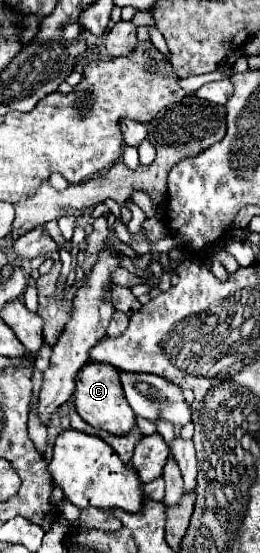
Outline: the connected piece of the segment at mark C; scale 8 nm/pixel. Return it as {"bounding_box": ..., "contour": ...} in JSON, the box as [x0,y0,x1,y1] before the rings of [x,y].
{"bounding_box":[73,363,135,435],"contour":[[[87,363],[81,373],[77,375],[77,387],[73,393],[73,405],[75,411],[81,415],[83,421],[87,421],[91,427],[105,429],[107,433],[115,435],[127,435],[131,427],[135,427],[135,413],[129,407],[129,403],[123,397],[119,371],[105,363]]]}

